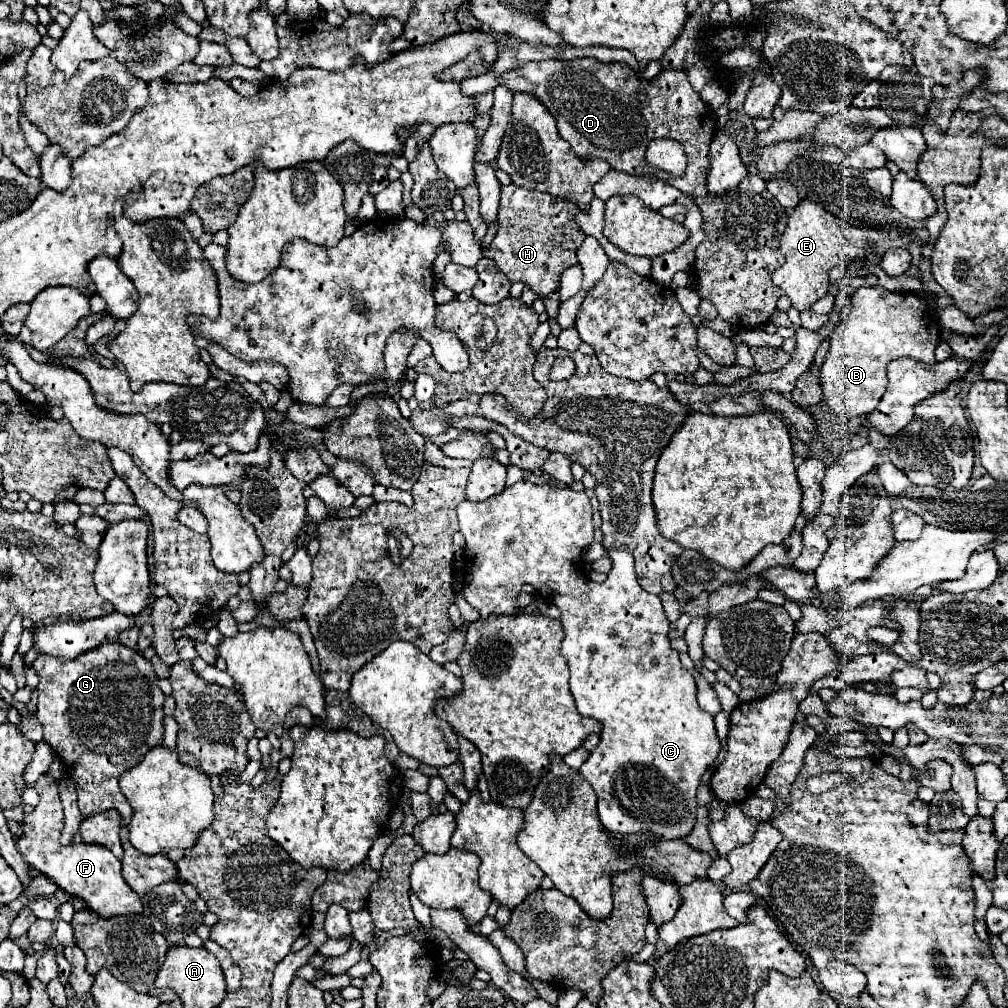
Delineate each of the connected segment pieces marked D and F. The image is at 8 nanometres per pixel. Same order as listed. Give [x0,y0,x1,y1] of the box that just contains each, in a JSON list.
[[499,59,715,197],[17,773,141,917]]

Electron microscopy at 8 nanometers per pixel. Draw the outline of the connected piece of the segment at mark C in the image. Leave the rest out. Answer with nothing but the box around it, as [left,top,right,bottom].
[457,481,721,839]

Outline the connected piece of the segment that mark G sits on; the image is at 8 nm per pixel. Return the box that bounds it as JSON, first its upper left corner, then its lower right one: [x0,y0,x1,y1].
[33,641,163,825]

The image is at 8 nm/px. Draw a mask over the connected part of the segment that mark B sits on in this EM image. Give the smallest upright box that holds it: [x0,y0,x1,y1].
[821,286,941,419]

